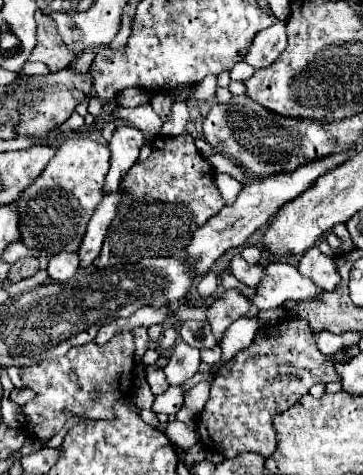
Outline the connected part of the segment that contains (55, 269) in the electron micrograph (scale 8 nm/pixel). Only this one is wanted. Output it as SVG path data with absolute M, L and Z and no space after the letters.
M59 252L49 260L47 266L47 274L49 278L53 278L55 282L69 282L79 270L77 264L77 254L73 252Z

